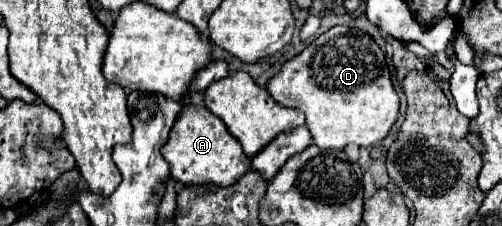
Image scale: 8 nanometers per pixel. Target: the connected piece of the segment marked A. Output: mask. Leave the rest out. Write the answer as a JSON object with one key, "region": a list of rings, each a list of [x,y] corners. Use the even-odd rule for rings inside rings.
{"region":[[[202,103],[186,105],[172,125],[170,139],[162,147],[164,159],[170,163],[170,173],[184,185],[214,183],[220,187],[234,185],[252,167],[250,157],[242,151],[242,145],[228,133],[226,125],[212,115]]]}

